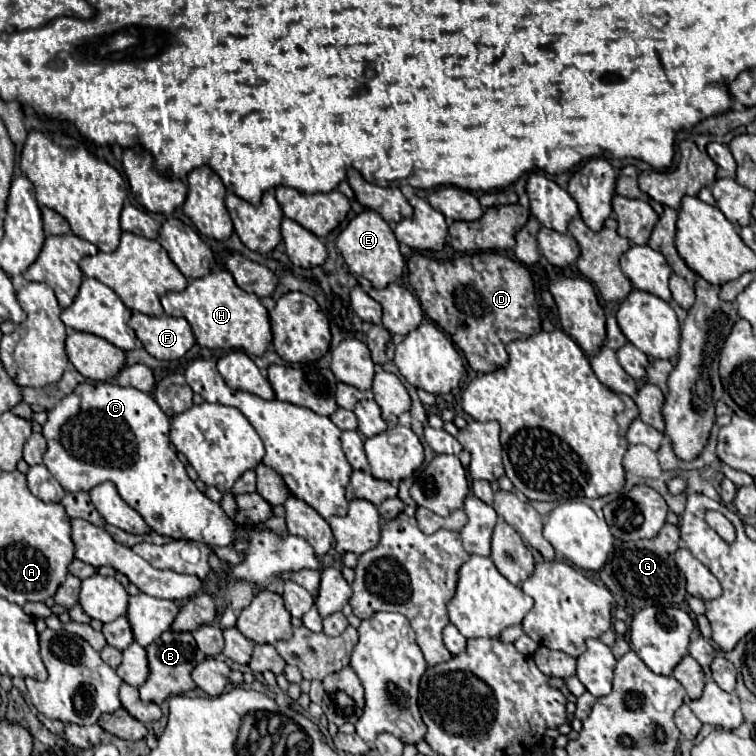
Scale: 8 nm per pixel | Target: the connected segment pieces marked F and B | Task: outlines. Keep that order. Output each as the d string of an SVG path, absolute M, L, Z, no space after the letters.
M132 313L128 325L142 341L144 349L160 361L180 359L194 345L194 333L182 317L150 317L144 313Z
M166 631L146 649L148 649L148 661L150 661L150 675L148 675L146 683L140 687L140 697L144 701L152 701L152 703L160 705L166 697L188 693L190 689L196 687L190 677L192 669L196 667L196 655L198 655L198 647L196 647L192 633Z

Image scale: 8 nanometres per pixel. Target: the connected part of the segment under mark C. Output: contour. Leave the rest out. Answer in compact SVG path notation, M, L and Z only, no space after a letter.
M102 381L80 383L68 397L64 397L50 413L42 429L48 441L48 451L44 455L44 465L54 475L54 479L64 487L64 491L78 493L90 491L94 479L108 479L116 485L120 497L136 509L154 533L168 535L172 539L188 539L206 545L226 547L234 535L234 523L226 517L222 507L210 501L194 481L188 477L184 463L178 459L170 445L170 419L158 407L152 395L142 393L134 387L118 387Z

